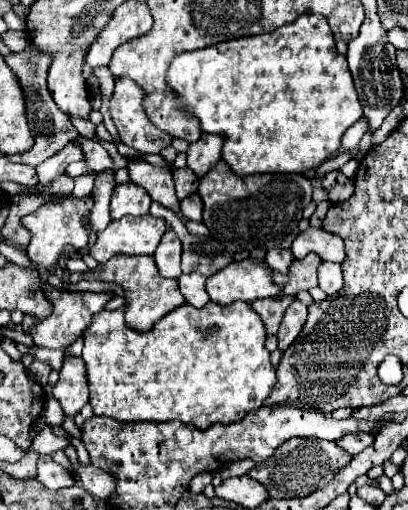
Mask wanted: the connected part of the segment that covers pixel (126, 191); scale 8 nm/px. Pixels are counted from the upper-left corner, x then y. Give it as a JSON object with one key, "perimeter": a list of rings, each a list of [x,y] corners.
{"perimeter":[[[129,180],[125,184],[117,184],[117,188],[113,192],[111,218],[115,220],[125,214],[143,216],[143,214],[149,214],[149,206],[151,206],[151,198],[149,198],[147,190]]]}

